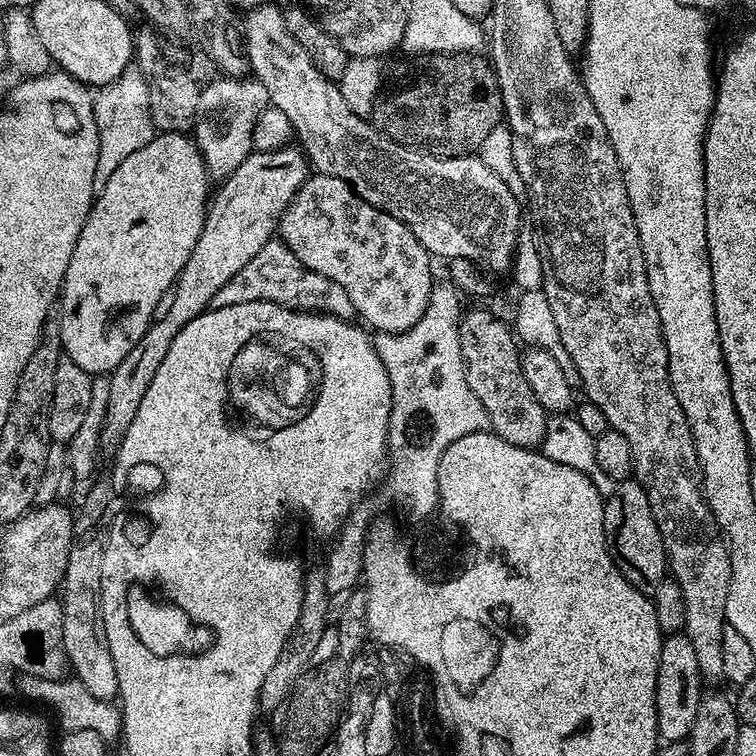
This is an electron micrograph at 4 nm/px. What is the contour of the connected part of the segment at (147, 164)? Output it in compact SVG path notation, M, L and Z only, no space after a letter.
M171 130L161 131L153 136L150 142L146 142L146 146L142 146L142 150L134 150L134 154L130 154L130 158L126 158L126 162L122 162L122 166L118 166L118 170L114 170L114 174L110 174L106 186L102 186L102 190L95 193L92 209L82 226L82 234L78 234L74 254L70 254L70 266L66 266L64 286L58 297L60 347L67 359L73 360L78 366L82 366L82 370L86 370L90 374L110 374L119 366L122 358L126 358L126 354L130 354L130 350L134 350L134 346L142 338L142 334L146 334L146 330L152 325L162 301L171 293L176 279L180 276L182 266L186 266L186 258L190 258L190 250L194 250L194 242L198 242L198 234L204 225L204 216L208 213L210 203L208 184L210 185L208 167L195 139L191 135Z

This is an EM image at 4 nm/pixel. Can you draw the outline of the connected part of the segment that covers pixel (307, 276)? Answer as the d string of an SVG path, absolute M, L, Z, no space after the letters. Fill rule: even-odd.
M273 238L269 244L262 246L226 286L214 294L211 307L238 306L242 302L274 302L278 306L292 308L295 312L323 312L329 316L339 316L341 320L352 320L356 316L350 297L338 282L330 282L330 278L322 278L314 270L302 266L298 258L284 244L283 240Z

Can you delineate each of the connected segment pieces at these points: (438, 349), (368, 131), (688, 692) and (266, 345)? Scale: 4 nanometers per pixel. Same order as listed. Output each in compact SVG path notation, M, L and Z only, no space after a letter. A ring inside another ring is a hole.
M451 282L433 283L432 293L430 294L430 302L426 306L426 310L422 314L422 318L418 318L418 322L414 322L414 326L410 326L404 332L376 332L374 343L378 358L382 360L382 366L386 368L386 374L390 378L390 394L392 395L392 409L390 410L390 422L388 423L388 460L390 461L390 472L392 468L392 485L389 486L388 492L398 499L404 500L407 496L412 496L417 492L417 496L413 498L412 504L416 507L416 512L420 516L433 513L436 505L439 503L439 492L437 490L438 466L442 454L446 454L446 450L454 442L458 442L458 438L466 438L466 434L474 434L475 432L487 432L490 425L488 415L482 406L482 402L478 402L478 398L474 394L474 390L470 390L470 386L466 382L466 370L464 369L464 359L460 353L460 317L462 315L462 307L460 308L461 293L456 291L456 287Z
M262 2L256 8L249 8L242 16L242 35L244 37L244 54L248 58L248 67L251 75L262 82L262 86L266 86L266 94L268 95L268 103L271 107L282 110L282 114L286 114L286 118L290 118L293 133L298 137L299 147L302 149L305 157L310 161L311 167L315 169L321 176L333 176L334 178L342 178L342 182L346 182L360 195L366 202L370 202L370 206L374 206L378 210L382 210L386 214L390 214L394 218L398 218L398 222L402 222L414 234L414 238L418 238L418 242L422 242L424 249L433 257L439 258L444 256L448 260L454 258L466 258L471 264L479 266L485 273L504 272L507 273L511 269L512 261L516 258L516 250L521 243L520 237L520 212L522 216L522 204L518 201L517 193L512 192L506 186L506 182L502 182L502 178L498 178L498 174L494 174L494 170L490 170L490 166L486 166L486 162L482 162L479 155L469 154L467 156L436 156L432 152L426 152L419 148L411 148L405 144L399 144L384 136L371 123L366 122L365 117L354 114L354 110L350 110L350 106L346 106L346 98L342 98L340 86L337 81L328 80L326 74L322 74L322 70L318 70L318 66L314 66L314 62L310 58L310 54L306 54L306 50L300 45L292 32L286 30L286 22L284 21L284 12L276 9L274 5L268 2Z
M683 632L665 635L660 641L656 679L656 721L661 741L687 741L690 730L694 726L694 718L698 714L698 706L706 692L704 687L706 681L700 674L698 657L694 654L694 646L690 638Z
M256 328L249 336L244 336L244 340L240 340L240 348L236 348L236 352L232 352L232 360L228 360L228 368L224 368L224 400L222 404L228 404L228 428L232 428L232 432L240 432L245 438L254 438L267 442L272 440L272 436L278 435L278 432L288 432L288 428L296 428L296 424L304 424L304 420L308 420L308 416L312 416L312 412L316 412L316 404L320 404L320 396L324 396L324 380L328 380L328 372L324 372L324 356L320 356L320 352L316 352L316 348L312 348L312 344L304 344L304 340L296 340L296 336L288 336L288 328L280 328L280 332L275 332L273 328ZM240 404L244 404L244 408L248 408L248 412L244 412L244 426L240 426Z

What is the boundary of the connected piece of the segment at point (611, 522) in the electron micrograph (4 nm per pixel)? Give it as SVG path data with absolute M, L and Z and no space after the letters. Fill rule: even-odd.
M639 480L619 481L614 491L606 497L604 533L613 562L639 592L650 594L664 581L668 572L668 555L658 530L658 522L654 522L654 514L650 510L650 498L646 498L646 490Z

